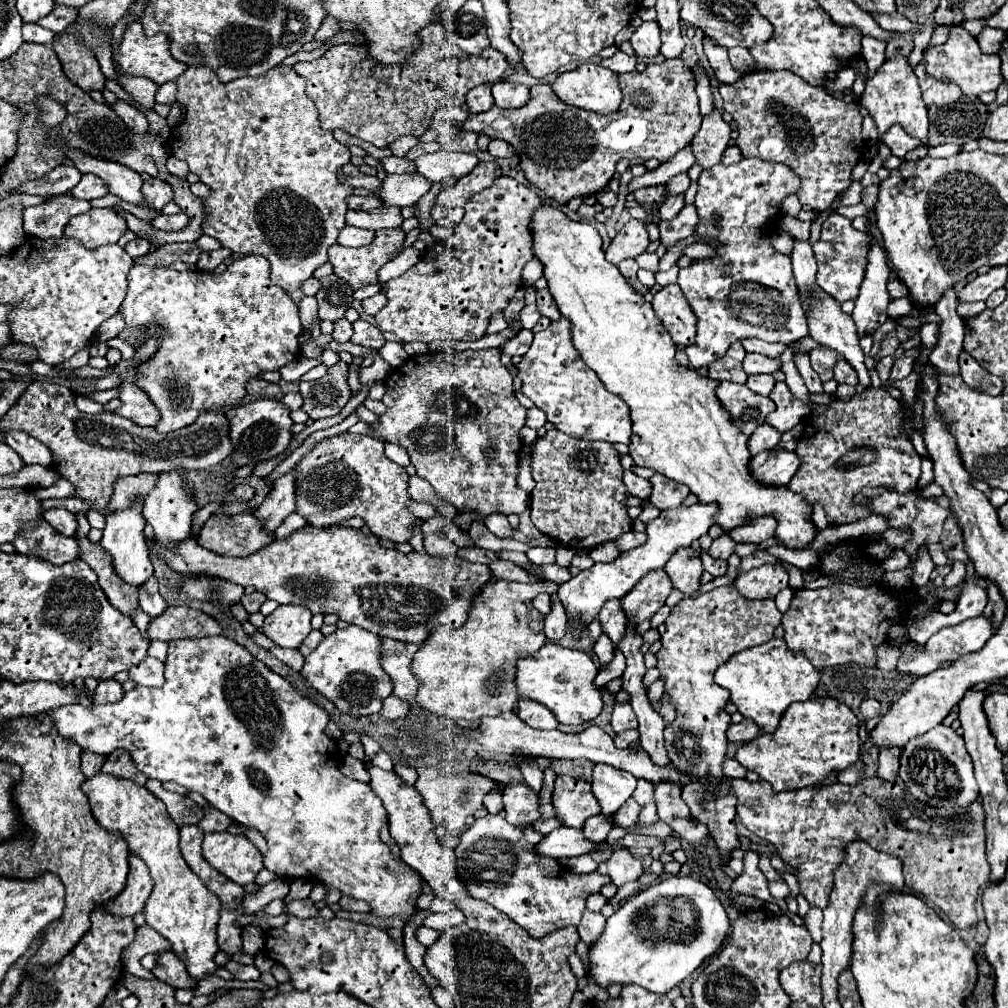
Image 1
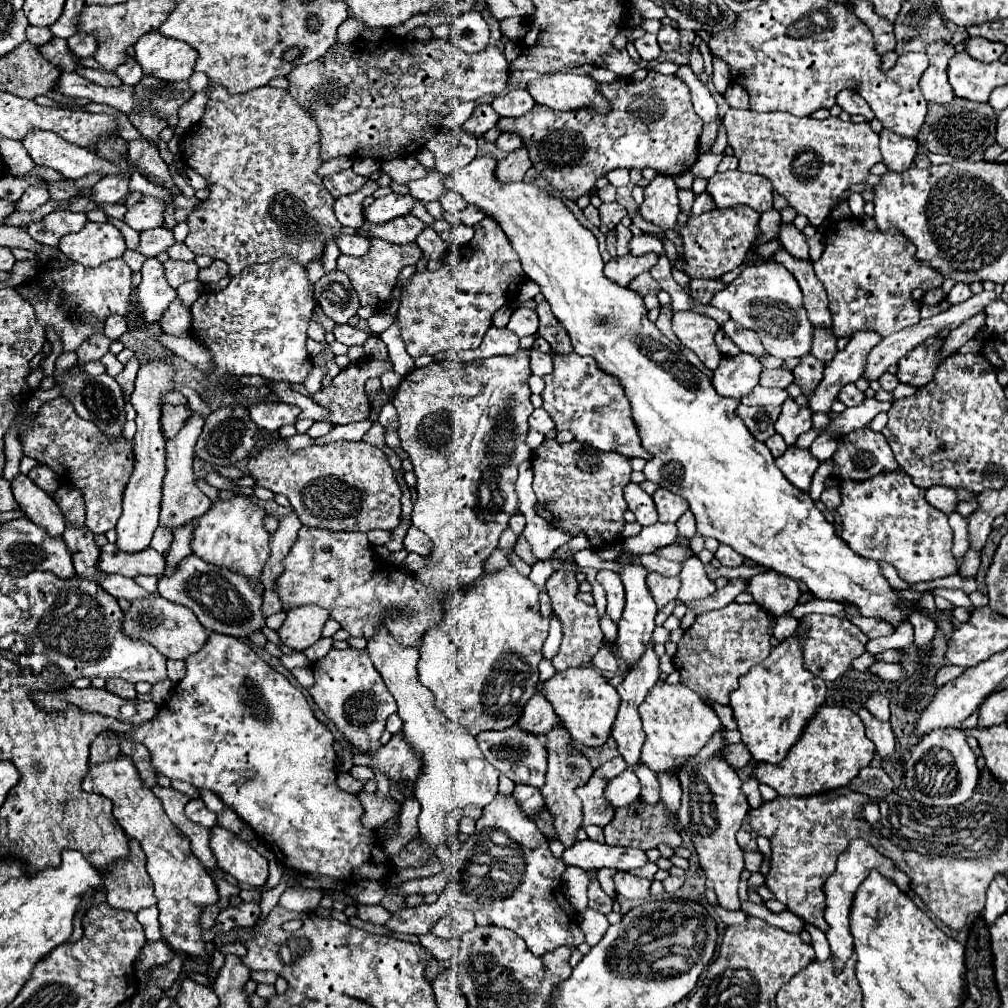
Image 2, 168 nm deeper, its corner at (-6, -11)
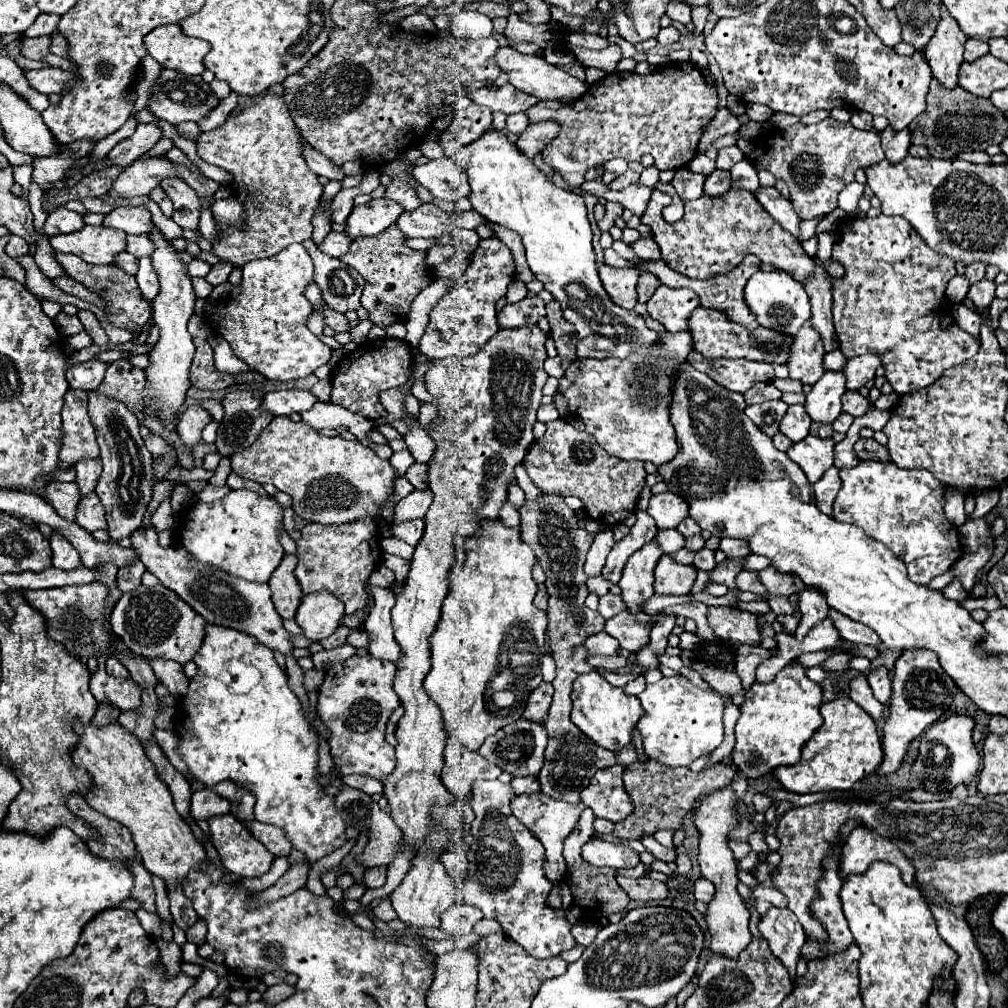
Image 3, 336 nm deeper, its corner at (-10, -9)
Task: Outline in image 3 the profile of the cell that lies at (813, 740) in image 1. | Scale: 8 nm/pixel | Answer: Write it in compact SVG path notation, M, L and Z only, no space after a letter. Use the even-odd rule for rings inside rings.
M834 699L822 703L822 727L802 747L802 759L796 765L776 767L774 775L786 791L820 793L836 789L852 789L856 781L870 775L882 763L882 743L874 719L862 711L852 699Z

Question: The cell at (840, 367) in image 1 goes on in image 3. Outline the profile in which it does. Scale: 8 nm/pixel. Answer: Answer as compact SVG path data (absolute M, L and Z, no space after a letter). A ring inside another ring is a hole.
M846 391L842 395L842 405L844 405L846 413L850 413L852 417L860 417L868 409L868 399L862 397L858 391Z

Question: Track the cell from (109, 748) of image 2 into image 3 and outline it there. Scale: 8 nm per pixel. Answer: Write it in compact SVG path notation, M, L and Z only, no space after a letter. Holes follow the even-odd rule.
M100 705L92 723L96 727L106 727L106 725L112 725L112 723L118 723L118 717L120 717L120 711L116 707L110 707L110 705Z

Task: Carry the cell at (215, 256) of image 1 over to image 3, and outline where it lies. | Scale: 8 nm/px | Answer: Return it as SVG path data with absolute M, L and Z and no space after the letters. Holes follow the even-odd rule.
M216 263L216 265L212 265L210 273L206 275L206 281L208 281L210 285L214 285L214 287L220 285L220 283L226 283L232 269L234 269L234 267L232 267L230 263Z

